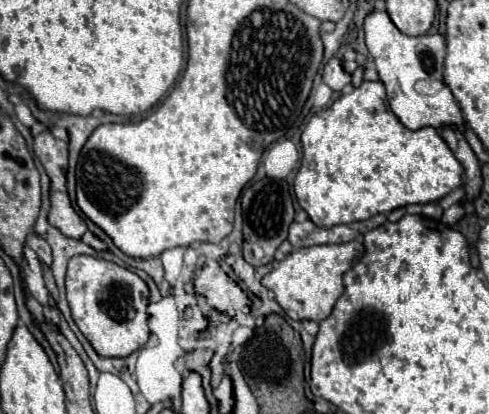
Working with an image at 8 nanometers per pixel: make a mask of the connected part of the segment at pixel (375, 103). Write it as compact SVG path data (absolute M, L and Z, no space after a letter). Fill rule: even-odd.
M363 81L359 87L355 87L353 91L341 95L331 107L315 113L311 117L311 121L307 123L305 131L301 133L301 145L303 145L303 163L297 171L297 177L295 177L295 195L297 195L297 201L299 205L307 211L307 215L311 217L311 221L319 227L333 227L333 225L341 225L341 223L355 223L355 221L363 221L363 219L369 219L373 215L379 215L379 213L389 213L397 207L405 207L405 205L411 205L411 203L433 203L433 201L439 201L443 199L447 193L451 193L453 189L457 189L461 185L461 173L463 173L463 167L461 163L455 159L455 155L449 151L449 145L441 139L439 131L435 127L421 127L417 131L411 131L407 129L397 117L395 113L389 109L389 101L387 101L387 95L385 95L385 87L381 81Z

